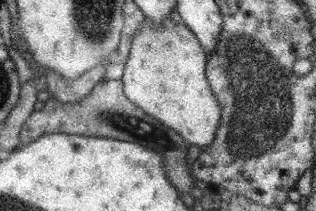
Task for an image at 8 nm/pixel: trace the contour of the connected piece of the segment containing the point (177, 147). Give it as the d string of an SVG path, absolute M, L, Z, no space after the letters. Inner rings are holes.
M101 80L95 85L86 97L79 102L59 102L50 96L40 111L33 111L20 132L20 142L31 144L45 135L45 133L73 133L81 136L103 136L103 138L115 138L125 142L137 142L157 154L165 160L165 172L169 182L179 191L191 194L195 187L196 178L191 174L188 152L189 142L183 140L183 136L175 130L171 130L139 106L135 106L126 96L123 90L123 81Z

